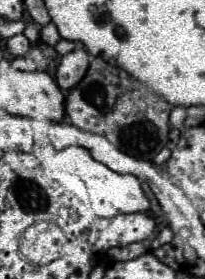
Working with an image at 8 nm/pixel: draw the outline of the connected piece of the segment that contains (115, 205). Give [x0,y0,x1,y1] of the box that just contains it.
[35,139,157,217]

